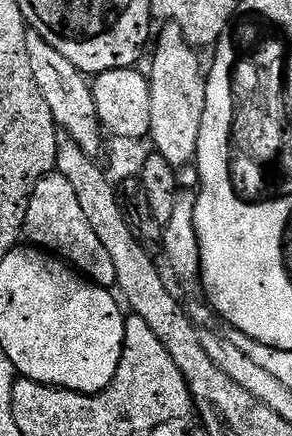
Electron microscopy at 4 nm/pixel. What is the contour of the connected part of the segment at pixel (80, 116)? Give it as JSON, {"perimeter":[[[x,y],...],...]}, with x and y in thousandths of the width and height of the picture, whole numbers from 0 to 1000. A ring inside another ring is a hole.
{"perimeter":[[[116,69],[89,73],[96,135],[106,138],[110,172],[120,174],[123,195],[137,204],[154,236],[178,255],[182,273],[223,300],[229,312],[271,330],[274,342],[308,360],[332,362],[339,349],[353,349],[356,319],[353,294],[342,282],[325,225],[315,213],[312,193],[298,186],[291,170],[247,151],[219,126],[147,89]]]}

